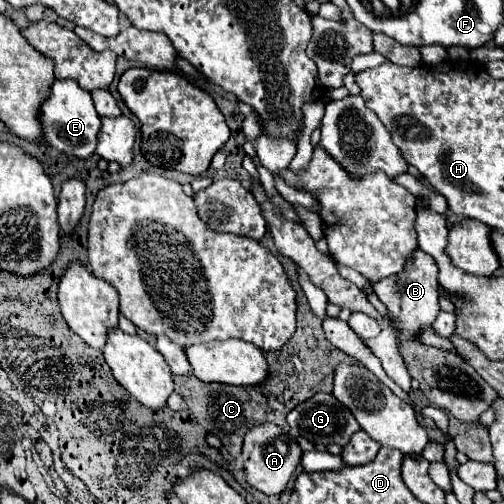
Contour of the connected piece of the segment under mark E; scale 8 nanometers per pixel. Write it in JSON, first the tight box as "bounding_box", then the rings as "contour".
{"bounding_box":[41,79,101,159],"contour":[[[71,79],[55,81],[53,93],[43,103],[41,109],[43,109],[41,125],[43,125],[45,141],[51,147],[67,153],[69,157],[77,157],[77,159],[89,159],[95,153],[97,135],[99,135],[99,129],[101,129],[101,119],[99,119],[99,115],[93,107],[91,93],[81,91],[81,87],[77,87],[77,83],[73,83]]]}

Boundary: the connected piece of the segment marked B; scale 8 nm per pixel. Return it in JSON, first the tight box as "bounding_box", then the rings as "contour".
{"bounding_box":[373,249,439,339],"contour":[[[421,249],[415,251],[413,255],[413,261],[397,275],[389,275],[385,279],[379,279],[377,283],[373,283],[373,289],[375,293],[379,295],[381,303],[387,307],[387,313],[389,313],[389,321],[391,325],[399,331],[399,339],[417,339],[417,335],[425,329],[425,327],[431,327],[437,313],[439,313],[439,281],[437,281],[437,265],[433,263],[433,257],[431,255],[425,255]]]}

